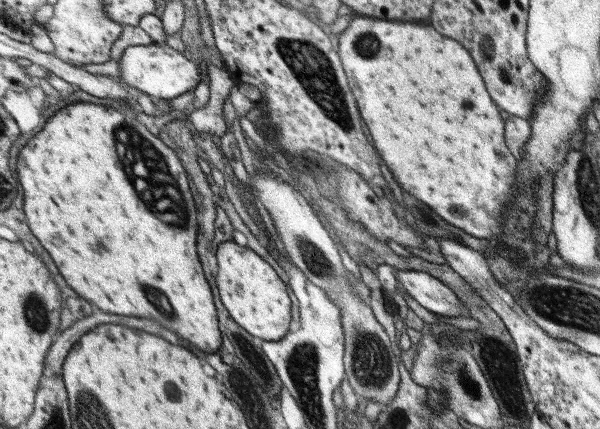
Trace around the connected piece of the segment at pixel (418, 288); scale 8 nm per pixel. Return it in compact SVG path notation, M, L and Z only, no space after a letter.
M395 270L395 279L404 291L435 316L459 317L468 315L459 298L437 278L423 271Z

